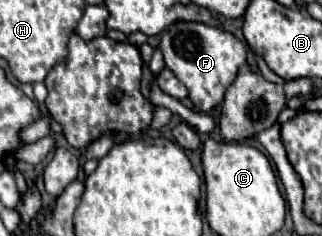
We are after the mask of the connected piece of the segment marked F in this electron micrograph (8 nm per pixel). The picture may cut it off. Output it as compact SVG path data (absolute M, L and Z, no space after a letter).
M177 22L173 26L169 26L167 32L161 34L161 44L159 44L163 56L165 56L165 66L169 70L173 70L173 74L187 86L189 90L189 100L195 104L197 110L201 112L209 112L215 106L219 106L225 98L225 90L227 86L237 78L239 68L245 64L247 60L247 50L245 44L239 42L237 36L233 36L231 32L223 32L221 28L213 28L201 22Z

